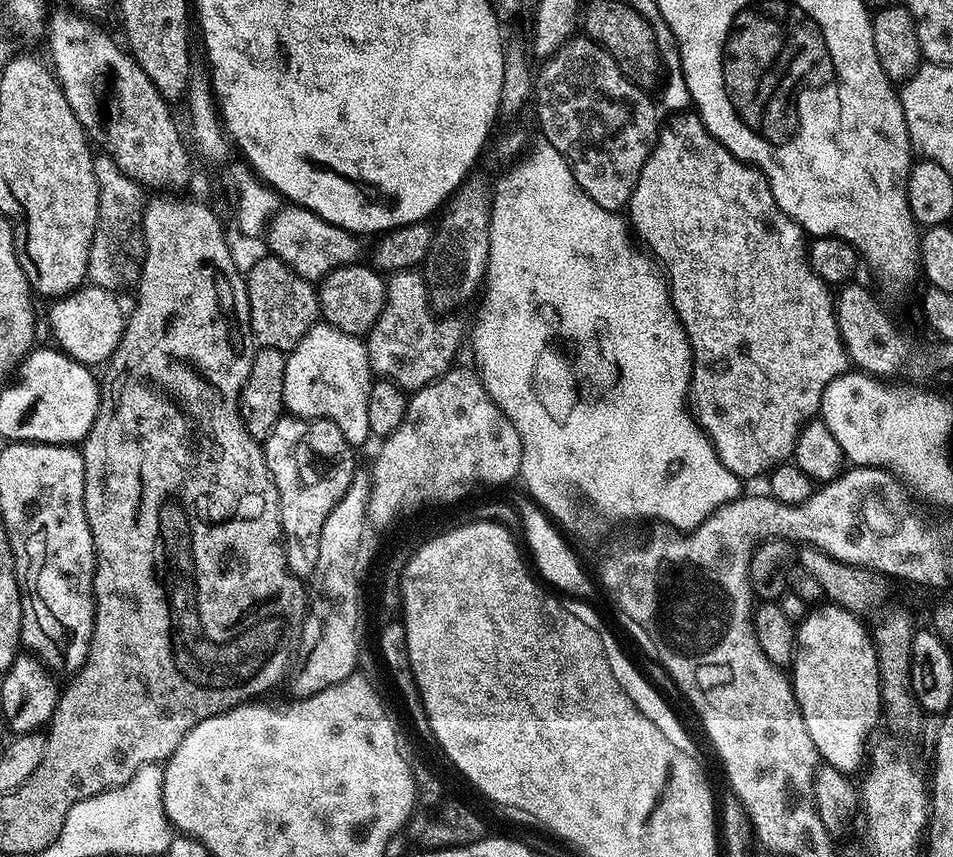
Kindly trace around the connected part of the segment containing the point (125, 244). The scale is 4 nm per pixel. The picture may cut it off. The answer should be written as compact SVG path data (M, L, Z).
M100 154L93 159L94 174L100 187L100 213L90 246L88 280L95 287L116 294L119 288L131 289L140 281L144 265L145 189L116 167L111 157Z

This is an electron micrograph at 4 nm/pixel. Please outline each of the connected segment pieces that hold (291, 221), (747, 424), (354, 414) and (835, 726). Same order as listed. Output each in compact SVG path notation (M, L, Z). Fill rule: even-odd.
M281 207L266 225L267 236L267 251L282 262L286 262L290 270L294 270L302 278L313 282L323 280L328 273L336 268L343 268L345 264L351 264L354 260L352 256L353 233L326 222L321 216L315 216L308 208Z
M692 110L677 111L665 124L663 121L659 125L656 144L638 174L634 194L626 205L626 216L635 235L639 239L640 236L644 239L643 247L666 269L666 279L672 293L672 305L678 314L684 333L688 336L688 344L692 347L690 400L694 405L698 423L711 440L722 466L726 466L726 470L741 478L760 475L763 477L779 464L791 461L800 431L819 413L826 386L830 386L830 382L843 376L850 368L847 346L840 336L839 322L836 319L834 292L808 265L804 229L778 206L764 173L755 164L730 154L726 146L722 146L710 135L699 115Z
M317 322L298 342L298 346L287 353L286 378L284 379L284 406L293 416L304 420L329 420L342 430L349 444L359 446L370 440L372 431L366 414L366 398L370 398L370 386L374 379L372 365L368 362L367 343L359 336L351 336L338 330L333 324Z
M828 602L816 606L801 620L796 630L796 658L790 669L792 689L800 707L802 718L821 761L834 766L839 772L853 774L866 764L868 735L882 720L880 702L880 675L876 661L876 645L873 637L860 625L861 617L855 612L848 612L837 604Z

